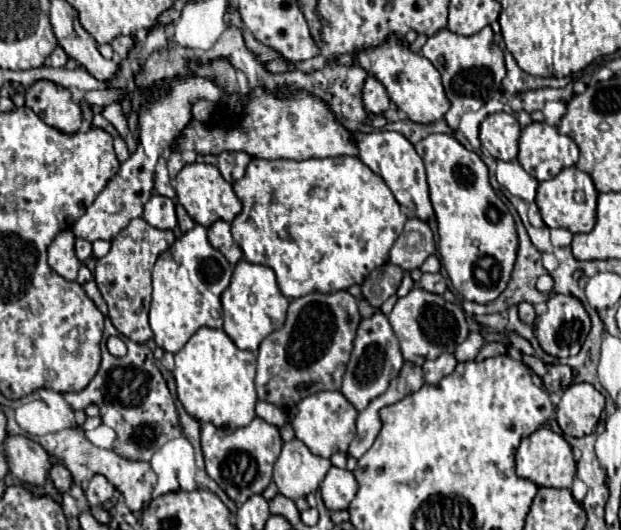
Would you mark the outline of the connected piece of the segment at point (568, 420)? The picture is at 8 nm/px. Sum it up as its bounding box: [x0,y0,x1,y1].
[556,384,604,438]

